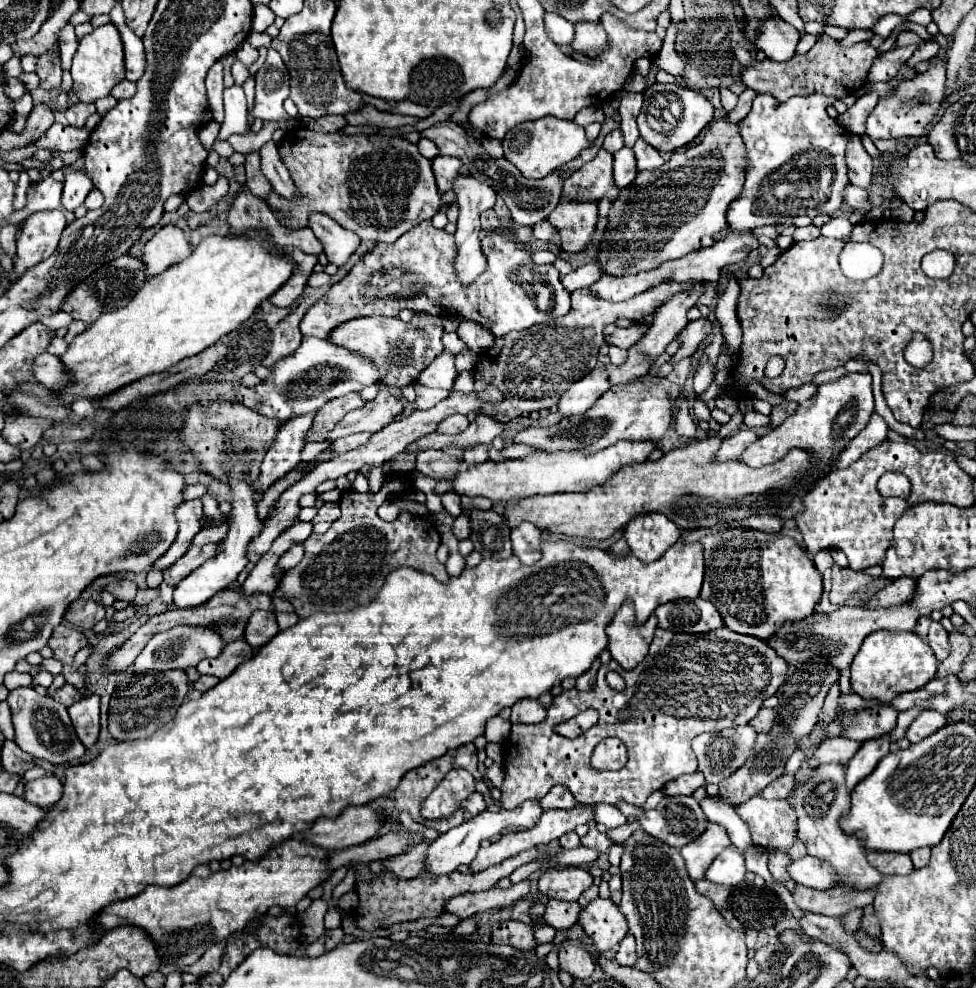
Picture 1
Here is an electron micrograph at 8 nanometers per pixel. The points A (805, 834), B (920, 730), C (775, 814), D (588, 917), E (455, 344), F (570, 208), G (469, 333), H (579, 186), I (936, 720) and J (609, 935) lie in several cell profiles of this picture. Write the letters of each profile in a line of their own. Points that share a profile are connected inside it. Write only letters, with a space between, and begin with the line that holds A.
A
B I
C
D J
E
F
G
H

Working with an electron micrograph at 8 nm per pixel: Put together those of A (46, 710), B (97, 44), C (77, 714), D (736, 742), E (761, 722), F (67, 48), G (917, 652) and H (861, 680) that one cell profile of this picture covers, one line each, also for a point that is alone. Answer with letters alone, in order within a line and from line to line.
A
B
C
D
E
F
G H

